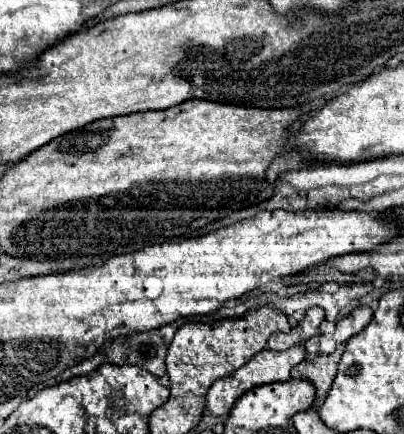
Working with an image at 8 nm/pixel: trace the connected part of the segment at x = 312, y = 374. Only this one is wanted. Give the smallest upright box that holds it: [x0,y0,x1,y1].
[291,346,343,400]

